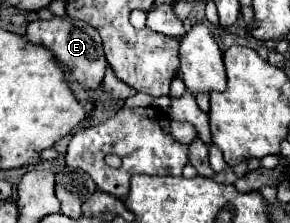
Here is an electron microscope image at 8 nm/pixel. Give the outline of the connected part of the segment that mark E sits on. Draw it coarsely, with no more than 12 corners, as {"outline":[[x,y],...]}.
{"outline":[[70,17],[32,21],[46,47],[84,89],[98,89],[106,57],[98,31]]}

